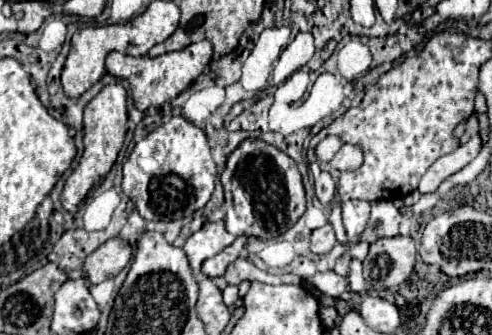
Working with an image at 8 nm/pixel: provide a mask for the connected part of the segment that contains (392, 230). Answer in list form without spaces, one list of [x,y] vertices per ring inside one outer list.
[[[375,200],[371,202],[371,218],[367,222],[367,228],[357,238],[357,242],[373,244],[379,238],[395,238],[399,236],[399,224],[401,224],[399,210],[391,204],[391,200]]]

